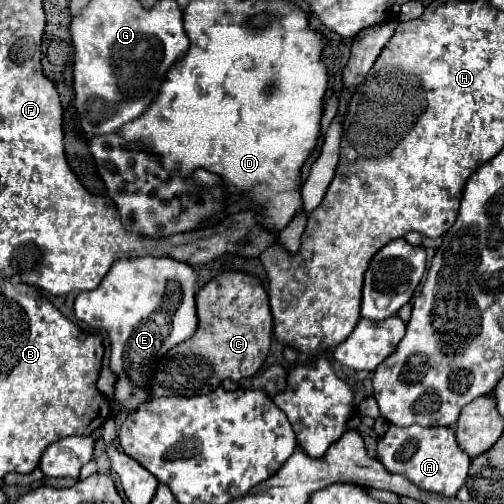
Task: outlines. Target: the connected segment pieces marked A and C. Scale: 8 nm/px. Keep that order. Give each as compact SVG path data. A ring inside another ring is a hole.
M390 425L388 431L376 441L376 459L390 473L404 475L418 489L444 497L456 497L458 489L464 485L468 477L468 467L470 467L470 457L460 451L454 431L444 427L422 429L422 427Z
M224 271L206 283L196 295L200 329L180 347L168 353L164 367L152 379L152 397L192 397L214 391L220 381L240 381L256 375L268 357L272 337L272 315L268 293L260 279L242 271Z

